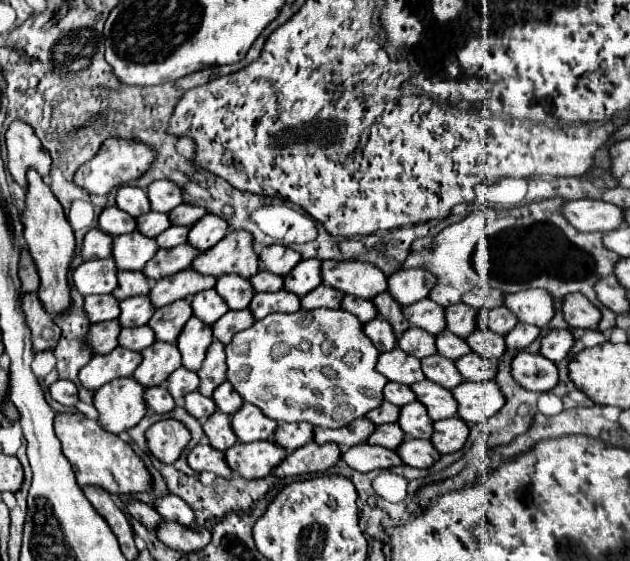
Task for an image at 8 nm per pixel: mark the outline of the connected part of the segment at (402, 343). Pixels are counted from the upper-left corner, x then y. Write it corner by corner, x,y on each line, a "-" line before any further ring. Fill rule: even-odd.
411,327
401,337
397,337
397,347
417,359
423,359
423,357
435,355
435,337
429,333
423,333
423,329

